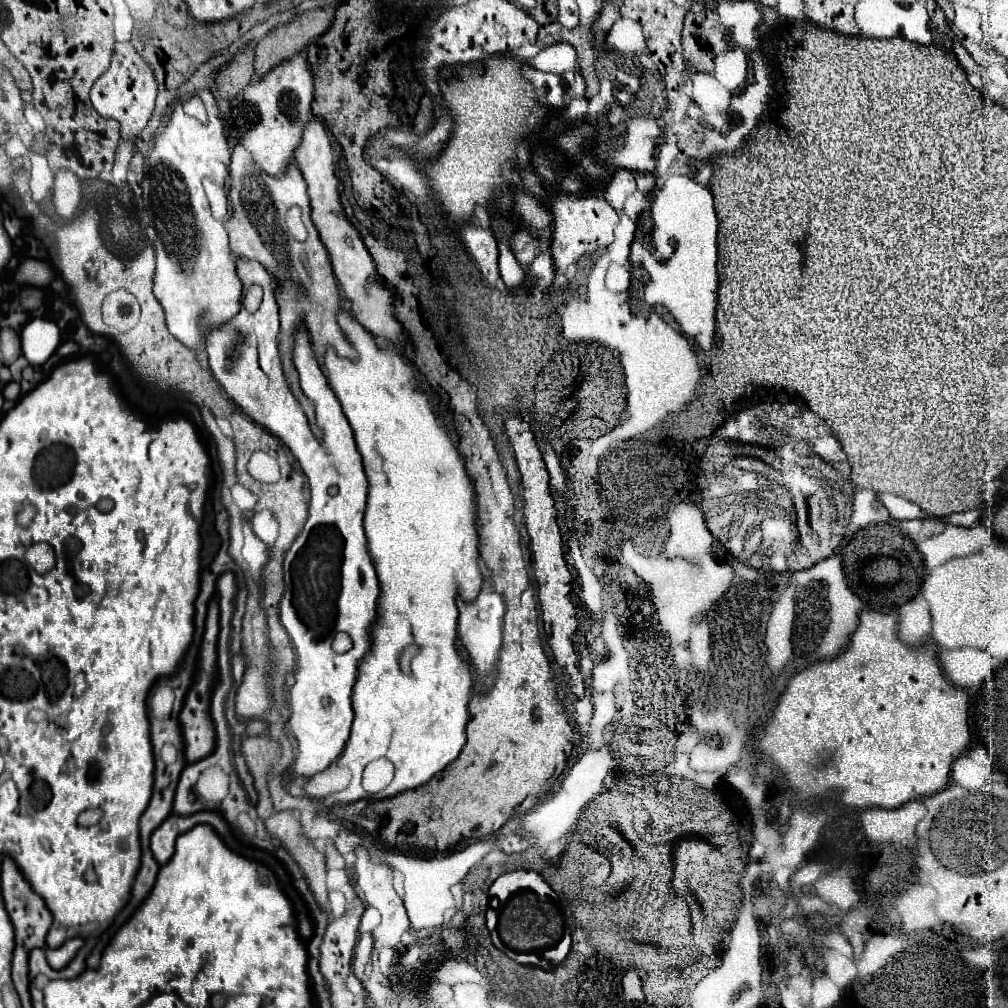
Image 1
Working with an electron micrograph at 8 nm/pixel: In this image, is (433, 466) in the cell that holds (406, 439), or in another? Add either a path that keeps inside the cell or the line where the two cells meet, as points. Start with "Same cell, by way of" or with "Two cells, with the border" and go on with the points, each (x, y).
Same cell, by way of (421, 454)

